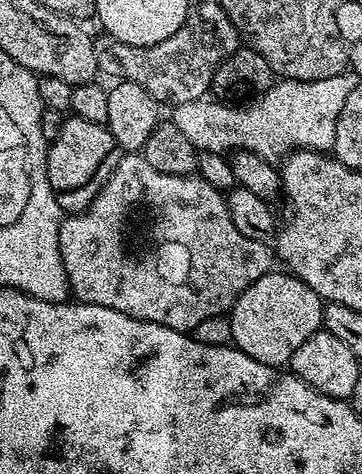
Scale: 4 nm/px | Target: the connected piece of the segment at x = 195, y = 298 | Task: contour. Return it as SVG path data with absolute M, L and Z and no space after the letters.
M123 154L120 155L119 164L113 170L113 174L105 182L105 186L93 198L93 202L87 205L82 212L76 212L68 215L64 219L61 230L59 231L59 245L61 246L61 262L65 266L65 274L69 278L71 287L71 296L78 303L92 304L93 306L105 306L109 310L117 310L126 316L132 316L145 322L157 322L161 326L169 326L178 332L190 333L191 328L198 324L203 324L206 320L211 320L214 316L230 313L231 308L237 302L237 298L257 278L261 278L267 272L272 271L271 256L273 260L273 248L270 243L245 238L233 226L233 218L229 218L227 202L222 191L214 188L198 174L190 176L178 176L177 174L161 174L145 162L141 154Z

